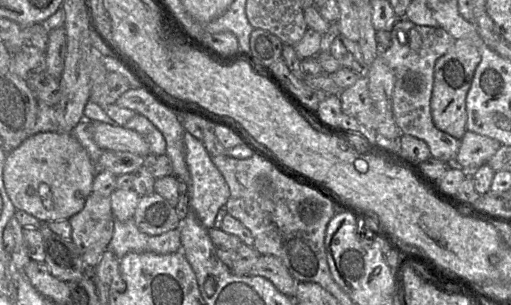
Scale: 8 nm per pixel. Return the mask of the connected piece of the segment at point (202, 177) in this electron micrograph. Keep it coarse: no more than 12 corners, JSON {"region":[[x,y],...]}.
{"region":[[186,131],[191,208],[206,229],[230,197],[202,141]]}

